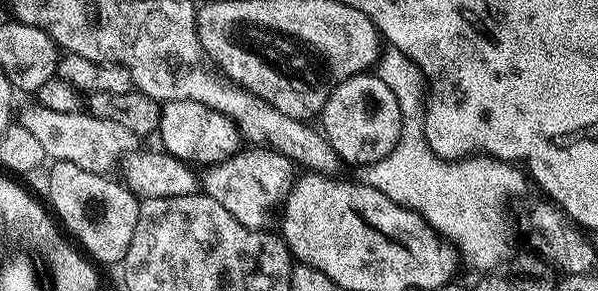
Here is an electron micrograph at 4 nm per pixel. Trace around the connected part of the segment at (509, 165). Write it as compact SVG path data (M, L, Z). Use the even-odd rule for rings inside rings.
M388 48L380 54L374 73L390 88L390 91L394 92L394 97L398 100L398 106L401 108L401 134L397 146L389 155L376 163L370 163L359 171L359 181L366 183L367 186L378 188L378 192L390 196L394 204L405 206L422 215L444 241L452 243L463 265L465 262L466 265L480 270L476 272L492 272L503 267L514 250L512 226L508 223L508 201L523 192L524 178L526 182L525 171L511 161L504 161L493 156L467 156L455 160L440 157L432 150L424 135L426 79L423 71L418 69L416 63L411 62L402 52Z

